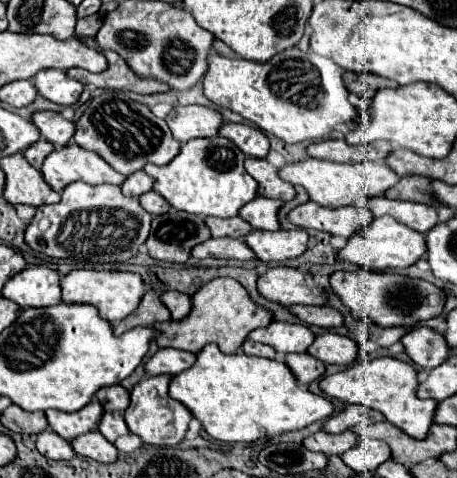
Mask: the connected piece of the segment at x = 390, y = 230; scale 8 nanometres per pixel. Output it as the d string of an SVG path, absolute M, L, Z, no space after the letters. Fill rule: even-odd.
M385 215L385 217L373 219L371 227L355 233L347 241L347 247L339 251L339 257L343 261L351 261L351 263L361 265L361 267L371 269L371 271L383 271L387 267L411 267L425 253L427 253L427 245L425 245L425 235L423 233L413 231L407 225L403 225L403 223L395 221L393 217Z

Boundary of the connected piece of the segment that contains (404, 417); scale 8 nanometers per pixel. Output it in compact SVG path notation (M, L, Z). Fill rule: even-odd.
M381 357L381 359L371 359L361 365L353 365L345 371L327 375L321 379L319 389L327 393L333 399L339 399L343 403L357 403L369 409L375 409L383 413L383 417L411 435L413 439L427 437L429 427L433 425L433 413L437 407L437 401L427 401L427 399L417 399L415 389L417 389L417 371L413 365L403 363L393 357Z

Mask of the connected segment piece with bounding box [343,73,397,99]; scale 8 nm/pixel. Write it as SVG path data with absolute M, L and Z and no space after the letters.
M343 73L343 81L347 85L347 89L359 97L371 99L373 93L377 93L383 87L397 87L395 81L389 79L381 79L377 75L357 75L357 73Z

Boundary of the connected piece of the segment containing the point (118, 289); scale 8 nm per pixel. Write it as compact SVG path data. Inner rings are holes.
M73 269L61 279L61 301L63 303L83 303L95 305L99 315L109 321L121 321L131 315L143 297L143 279L137 273L121 273L121 271L87 271L87 269Z

